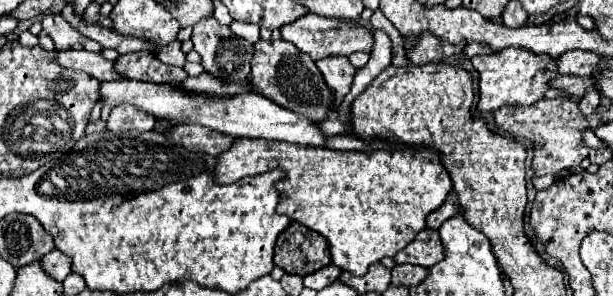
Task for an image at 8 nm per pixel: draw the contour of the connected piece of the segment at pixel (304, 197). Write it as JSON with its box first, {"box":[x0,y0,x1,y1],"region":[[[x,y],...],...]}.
{"box":[214,140,452,276],"region":[[[236,140],[228,152],[220,154],[214,174],[218,184],[228,184],[244,176],[270,172],[274,168],[282,168],[288,174],[286,180],[280,180],[276,186],[280,192],[286,192],[286,198],[278,204],[276,212],[286,214],[294,220],[290,228],[284,230],[276,240],[274,264],[288,274],[300,276],[312,274],[330,264],[330,252],[332,262],[338,268],[356,276],[364,276],[370,264],[380,262],[384,256],[392,258],[396,256],[396,252],[406,248],[416,238],[416,234],[426,228],[428,214],[440,208],[452,190],[452,180],[442,166],[438,152],[426,148],[416,152],[396,148],[376,152],[338,152],[330,148],[296,148],[296,144],[284,144],[274,140]]]}

